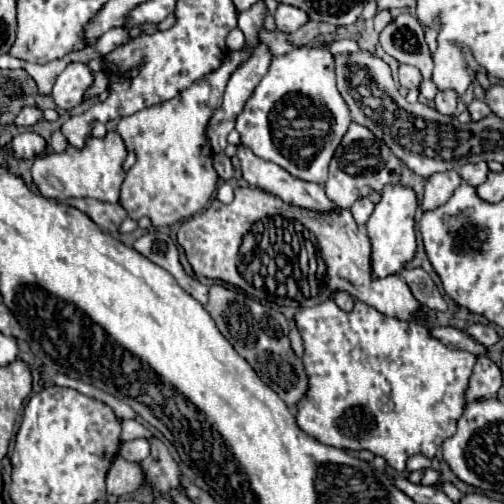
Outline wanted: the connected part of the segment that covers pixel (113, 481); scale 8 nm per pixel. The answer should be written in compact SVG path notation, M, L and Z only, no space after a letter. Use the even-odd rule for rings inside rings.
M118 456L108 470L106 488L108 488L108 494L112 496L124 496L124 494L132 494L134 490L138 490L144 484L144 480L146 476L140 464L128 462Z

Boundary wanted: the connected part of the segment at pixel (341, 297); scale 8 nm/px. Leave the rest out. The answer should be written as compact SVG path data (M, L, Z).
M332 292L330 296L332 296L332 300L334 300L342 310L346 310L346 312L354 306L354 298L352 298L348 292Z

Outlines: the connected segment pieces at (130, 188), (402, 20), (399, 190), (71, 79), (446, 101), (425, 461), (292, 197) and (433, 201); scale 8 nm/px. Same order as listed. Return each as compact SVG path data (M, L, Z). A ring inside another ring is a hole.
M244 50L228 52L218 70L182 90L174 96L174 100L166 100L166 104L156 104L154 108L144 108L132 116L120 118L116 132L122 136L126 148L136 152L136 164L128 170L120 190L120 204L130 218L140 220L142 216L148 216L156 228L170 226L178 220L190 218L208 204L216 190L218 174L210 158L212 148L206 146L206 124L214 114L214 102L222 102L230 74L248 56L250 52Z
M408 12L398 14L380 32L380 46L400 64L416 66L424 78L432 76L432 68L434 68L432 54L424 40L424 28L420 26L416 16Z
M388 184L382 192L380 202L376 204L372 216L366 222L368 238L372 242L372 272L376 278L396 274L414 258L416 252L416 232L414 232L414 214L418 202L412 188L402 184Z
M72 62L56 78L52 98L58 108L72 110L82 104L82 96L90 84L92 84L92 72L90 72L88 64Z
M446 90L446 92L438 92L438 94L436 94L434 104L436 104L436 110L438 110L438 112L442 112L442 114L446 114L446 116L454 116L454 112L456 112L456 100L458 100L456 92Z
M416 454L416 456L412 456L412 458L408 460L406 470L408 470L408 472L414 472L414 470L430 468L430 466L432 466L432 460L430 460L430 458L426 458L426 456L422 456L422 454Z
M228 144L226 150L224 150L226 156L238 156L240 158L240 166L242 166L242 176L244 180L250 184L250 186L258 186L274 196L278 196L280 200L292 204L292 206L298 206L298 208L306 208L306 210L312 210L312 212L334 212L338 210L338 206L326 196L324 188L318 186L318 184L312 184L312 182L304 182L304 180L298 180L294 176L290 176L284 168L280 168L278 164L274 162L266 162L262 158L258 158L254 152L250 152L246 146L232 146Z
M454 170L432 174L432 176L426 180L426 186L424 186L422 210L428 212L428 210L434 210L434 208L446 204L446 202L450 200L452 192L454 192L460 184L462 184L462 178L460 178L458 172L454 172Z

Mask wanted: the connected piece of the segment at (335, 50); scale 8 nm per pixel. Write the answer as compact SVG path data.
M336 40L330 46L326 46L326 50L330 50L332 54L348 54L348 52L358 52L358 44L354 40Z

